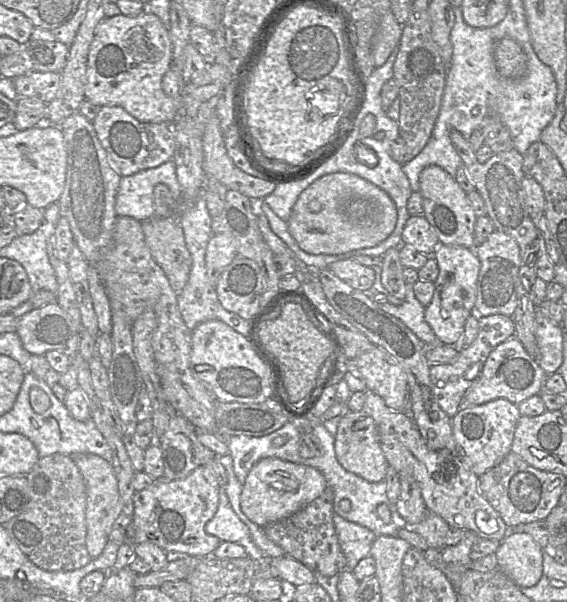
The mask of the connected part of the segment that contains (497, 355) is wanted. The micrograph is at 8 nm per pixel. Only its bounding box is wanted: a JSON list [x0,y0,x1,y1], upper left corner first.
[463,337,546,406]

